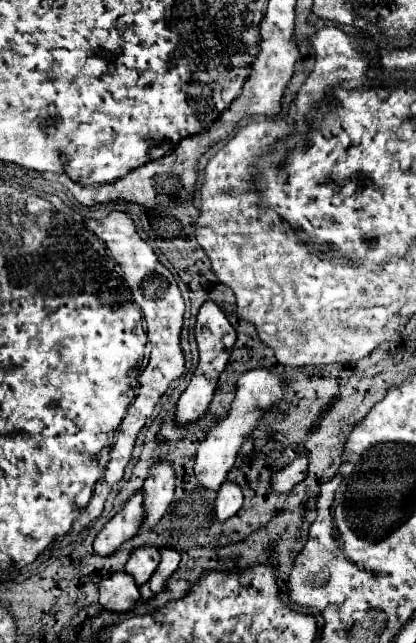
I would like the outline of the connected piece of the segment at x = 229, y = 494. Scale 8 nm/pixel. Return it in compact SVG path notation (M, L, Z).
M224 482L218 490L218 498L216 498L216 520L218 522L226 522L228 518L232 518L242 506L242 492L234 482Z

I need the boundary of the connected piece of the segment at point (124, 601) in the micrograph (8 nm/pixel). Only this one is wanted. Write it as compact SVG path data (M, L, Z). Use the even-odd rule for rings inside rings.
M116 572L100 582L100 604L108 612L128 612L138 600L138 586L126 572Z

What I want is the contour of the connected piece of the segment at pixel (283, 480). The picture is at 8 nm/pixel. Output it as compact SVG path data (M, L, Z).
M298 456L292 464L288 464L286 468L282 468L280 472L276 472L272 476L272 486L274 486L274 490L286 494L298 482L302 482L306 478L306 472L308 472L308 458L306 456Z

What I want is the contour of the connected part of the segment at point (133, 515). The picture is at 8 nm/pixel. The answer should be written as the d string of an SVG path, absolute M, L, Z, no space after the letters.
M142 492L132 496L124 508L98 532L94 540L94 554L108 558L112 556L124 542L128 542L132 536L136 536L136 528L140 524L142 512Z

